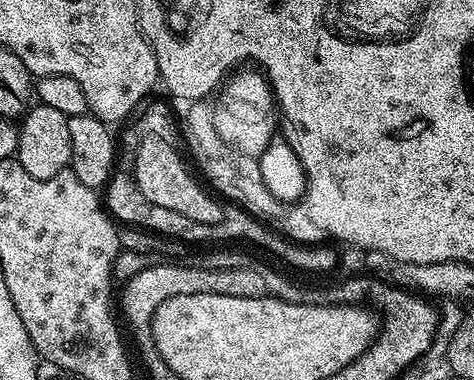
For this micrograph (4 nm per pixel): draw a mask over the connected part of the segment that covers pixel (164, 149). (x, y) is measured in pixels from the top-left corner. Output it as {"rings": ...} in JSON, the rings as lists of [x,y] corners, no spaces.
{"rings":[[[145,138],[142,142],[141,155],[135,155],[135,161],[138,163],[138,173],[134,177],[136,185],[140,185],[140,193],[144,193],[144,197],[148,197],[152,205],[172,209],[172,213],[180,213],[181,216],[201,225],[214,226],[222,217],[223,204],[201,182],[198,184],[194,180],[195,172],[193,170],[190,172],[186,168],[186,163],[178,150],[177,146],[163,143],[162,139]]]}

